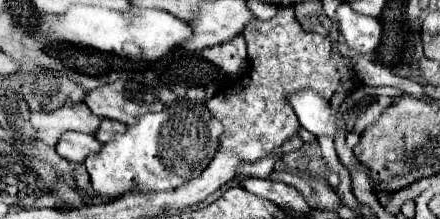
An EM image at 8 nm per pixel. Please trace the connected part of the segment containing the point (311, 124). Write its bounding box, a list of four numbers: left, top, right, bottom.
[287,90,345,136]

